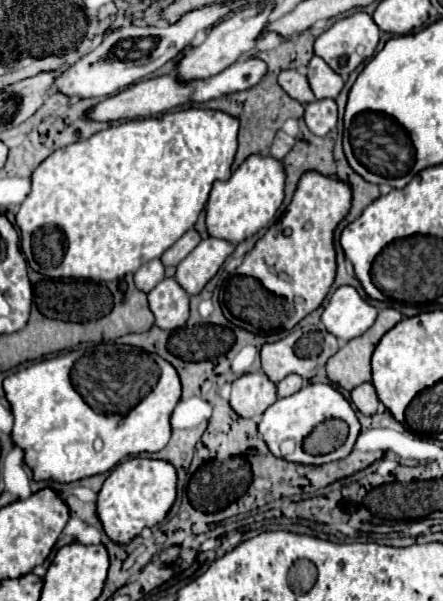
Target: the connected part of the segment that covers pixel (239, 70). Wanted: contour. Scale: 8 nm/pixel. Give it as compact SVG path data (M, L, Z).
M252 57L244 63L232 63L230 67L226 67L222 73L208 77L208 79L192 79L192 81L182 81L178 79L178 75L162 75L162 77L154 77L154 79L146 79L140 83L130 85L128 89L104 99L102 103L98 103L94 109L88 111L88 117L94 121L116 121L116 119L138 119L138 117L154 117L160 115L164 111L170 111L178 105L196 101L196 103L204 103L210 99L218 99L236 91L246 91L250 87L254 87L256 83L260 83L260 79L268 73L268 67L262 59Z

